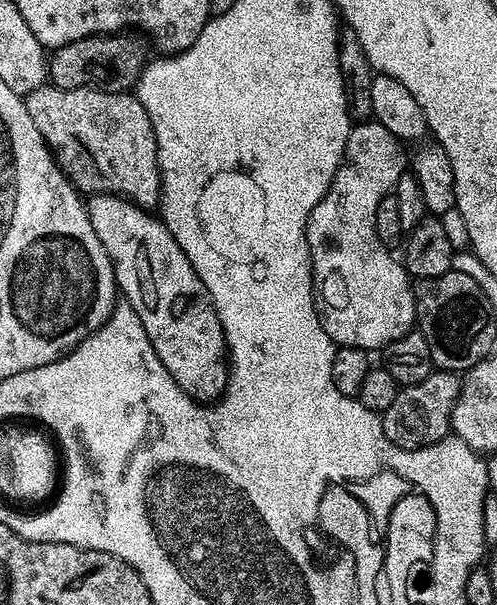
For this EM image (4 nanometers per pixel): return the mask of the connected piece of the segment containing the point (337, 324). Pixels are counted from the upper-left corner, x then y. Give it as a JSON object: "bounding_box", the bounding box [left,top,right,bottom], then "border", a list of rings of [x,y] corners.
{"bounding_box":[305,119,417,350],"border":[[[366,119],[354,124],[345,144],[345,159],[337,168],[337,174],[329,190],[319,199],[311,211],[305,228],[309,254],[313,260],[313,292],[317,303],[317,314],[321,317],[323,331],[338,347],[384,350],[393,341],[403,339],[403,335],[414,332],[417,308],[413,291],[414,282],[404,264],[392,257],[390,246],[384,245],[375,231],[375,211],[384,197],[396,190],[397,181],[407,169],[406,146],[387,127],[379,125],[375,119]]]}

